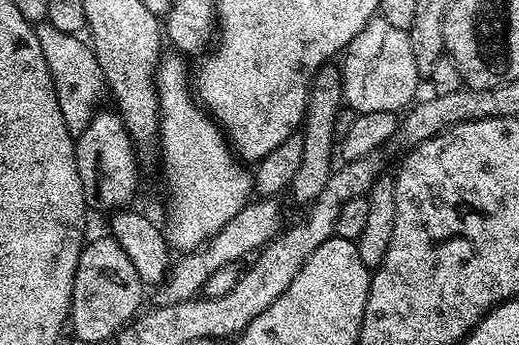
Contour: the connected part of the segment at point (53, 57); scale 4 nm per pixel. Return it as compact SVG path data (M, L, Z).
M47 21L36 27L36 36L42 45L50 77L56 86L58 109L62 109L66 129L70 129L74 137L80 135L82 129L86 129L86 125L91 121L94 112L101 106L100 98L106 95L104 74L100 72L96 52L85 40L85 44L83 43L80 35L62 33Z

